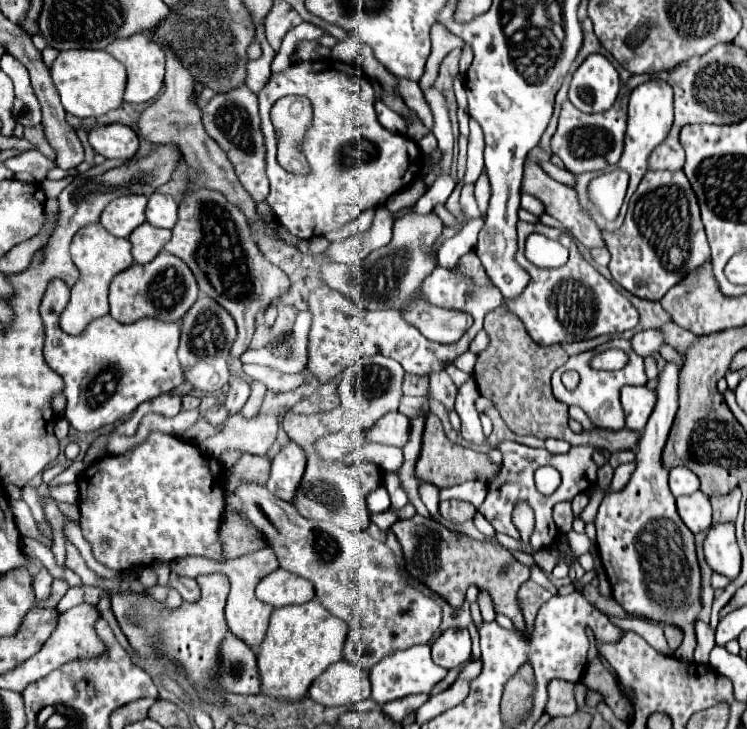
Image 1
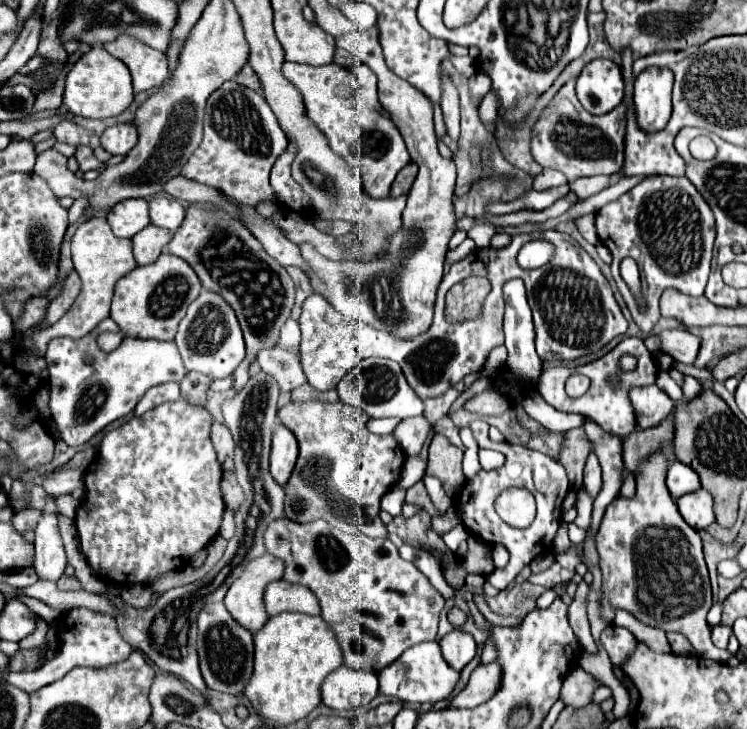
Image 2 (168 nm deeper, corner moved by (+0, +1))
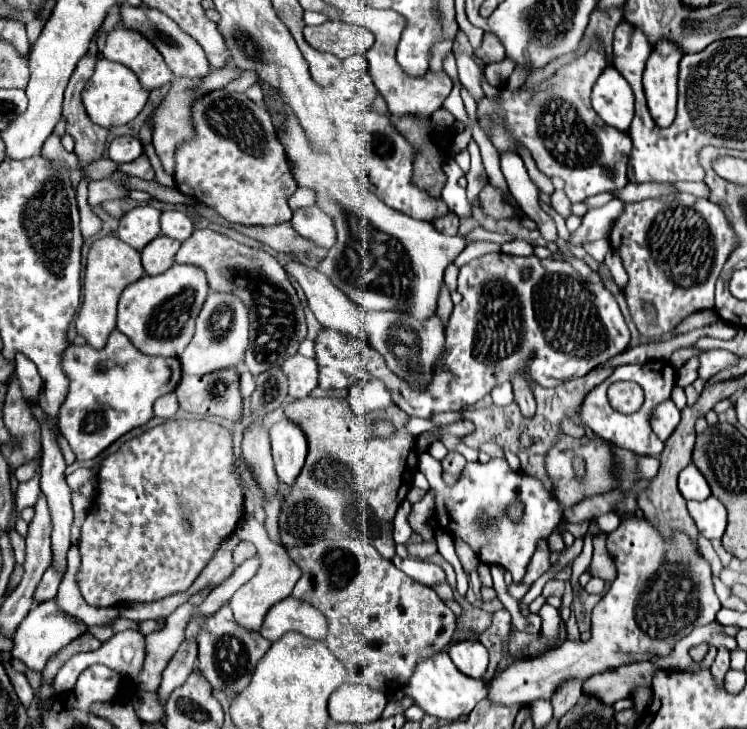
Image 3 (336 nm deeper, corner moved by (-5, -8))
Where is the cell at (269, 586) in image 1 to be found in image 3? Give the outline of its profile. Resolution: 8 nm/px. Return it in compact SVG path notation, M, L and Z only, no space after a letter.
M288 596L268 610L260 634L274 642L290 630L296 630L314 640L324 640L328 622L324 614L320 614L320 610L316 610L312 604Z

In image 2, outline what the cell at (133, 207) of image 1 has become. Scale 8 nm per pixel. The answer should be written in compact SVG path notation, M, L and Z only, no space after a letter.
M145 199L143 201L119 201L111 209L107 221L117 237L131 239L135 233L139 233L151 223L149 203Z

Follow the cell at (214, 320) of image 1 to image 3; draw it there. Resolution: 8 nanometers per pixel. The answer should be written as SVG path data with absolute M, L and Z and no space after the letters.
M210 292L198 318L196 332L180 356L184 374L212 374L220 370L238 370L248 348L248 310L234 294Z

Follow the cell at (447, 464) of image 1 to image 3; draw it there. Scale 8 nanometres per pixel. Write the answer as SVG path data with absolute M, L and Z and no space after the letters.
M448 452L446 458L442 460L442 470L444 470L442 472L442 478L444 478L444 482L450 484L450 486L456 484L460 480L460 476L462 476L464 466L466 466L466 458L462 454Z

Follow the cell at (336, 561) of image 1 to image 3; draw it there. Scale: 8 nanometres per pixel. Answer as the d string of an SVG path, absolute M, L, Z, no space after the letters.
M318 540L286 552L302 570L292 596L310 602L328 618L324 642L340 656L350 682L392 696L412 676L416 662L450 644L456 628L454 612L432 588L406 576L370 542Z

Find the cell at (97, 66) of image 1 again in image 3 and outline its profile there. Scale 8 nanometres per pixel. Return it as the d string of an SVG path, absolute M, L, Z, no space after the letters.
M100 58L96 62L94 74L90 76L90 80L86 82L86 86L82 90L82 102L84 102L86 114L90 116L90 120L94 124L104 126L104 128L124 126L124 124L132 122L144 108L146 100L148 100L148 92L140 86L136 74L132 74L126 66L114 64L106 58Z

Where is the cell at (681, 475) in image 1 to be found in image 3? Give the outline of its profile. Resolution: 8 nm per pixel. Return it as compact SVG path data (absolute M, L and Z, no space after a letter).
M688 464L678 476L678 490L684 500L706 500L710 496L710 486L694 464Z

